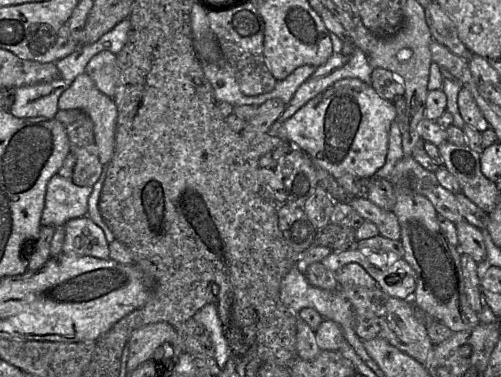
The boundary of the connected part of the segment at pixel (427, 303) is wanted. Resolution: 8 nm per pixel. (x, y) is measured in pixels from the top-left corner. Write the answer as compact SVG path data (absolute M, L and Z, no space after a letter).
M399 187L393 188L395 204L392 212L401 229L403 257L416 273L416 290L411 301L431 319L443 323L453 332L465 331L481 323L465 294L461 249L447 240L437 221L438 213L433 204L425 196Z

